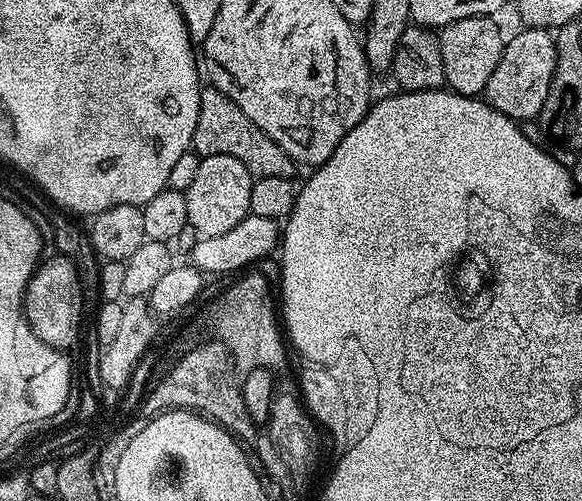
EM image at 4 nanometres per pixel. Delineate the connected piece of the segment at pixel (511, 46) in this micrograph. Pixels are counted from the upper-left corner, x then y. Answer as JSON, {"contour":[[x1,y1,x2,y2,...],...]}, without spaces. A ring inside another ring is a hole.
{"contour":[[526,27,519,35,505,40,500,65,488,77,488,85,484,92,485,102,509,119,537,120,542,113,542,106,548,97,548,89,552,85,552,77,558,60,558,44,549,30,541,27]]}

